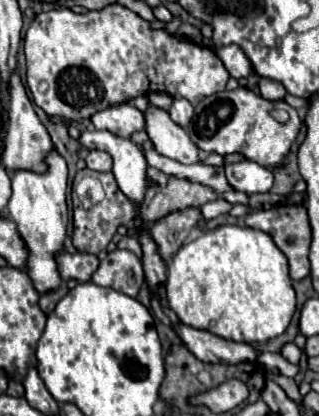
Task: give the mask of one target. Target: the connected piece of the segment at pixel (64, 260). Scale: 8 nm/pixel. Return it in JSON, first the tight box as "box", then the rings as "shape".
{"box":[55,252,99,282],"shape":[[[57,252],[55,254],[57,270],[63,282],[77,280],[77,282],[91,282],[91,276],[99,268],[99,258],[95,254],[83,254],[83,252]]]}

